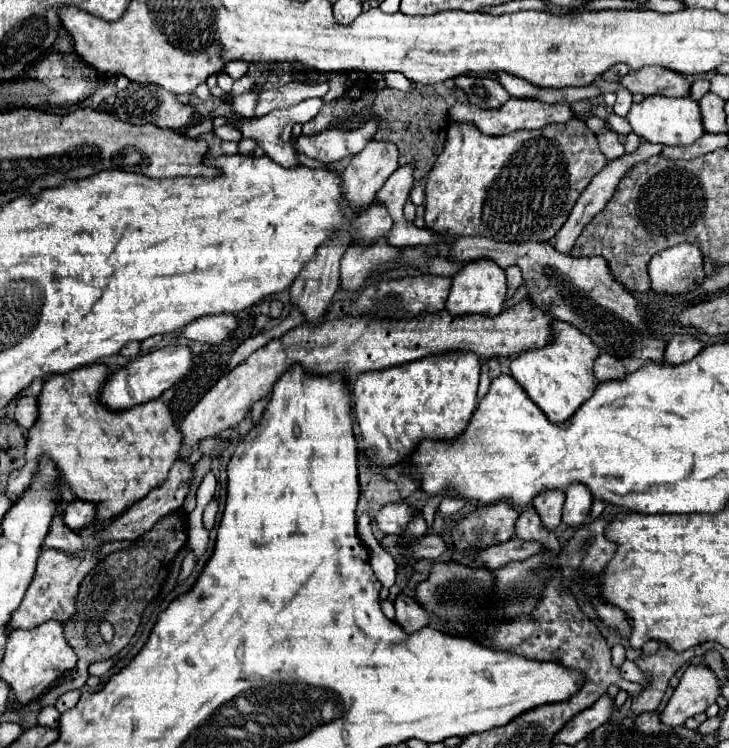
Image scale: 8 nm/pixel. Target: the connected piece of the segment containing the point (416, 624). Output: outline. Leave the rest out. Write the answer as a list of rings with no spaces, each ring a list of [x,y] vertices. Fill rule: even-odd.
[[[399,594],[395,598],[395,622],[407,632],[413,634],[431,622],[429,614],[415,602],[415,598]]]

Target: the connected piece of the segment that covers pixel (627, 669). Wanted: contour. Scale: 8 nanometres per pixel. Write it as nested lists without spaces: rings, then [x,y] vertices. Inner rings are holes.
[[[625,660],[623,666],[619,666],[619,672],[621,672],[621,676],[623,676],[625,680],[629,680],[629,682],[639,682],[639,684],[643,684],[643,680],[645,680],[643,672],[639,672],[639,668],[637,668],[631,660]]]

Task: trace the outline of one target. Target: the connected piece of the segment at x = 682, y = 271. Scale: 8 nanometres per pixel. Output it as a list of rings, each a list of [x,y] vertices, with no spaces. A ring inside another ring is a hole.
[[[677,244],[675,248],[667,248],[663,252],[657,252],[651,258],[651,264],[647,264],[649,280],[651,280],[651,292],[661,296],[681,296],[689,290],[699,288],[699,284],[705,280],[703,272],[703,256],[695,244]]]

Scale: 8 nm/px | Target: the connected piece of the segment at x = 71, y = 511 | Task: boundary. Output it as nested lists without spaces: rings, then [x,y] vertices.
[[[73,500],[63,512],[63,522],[73,530],[83,530],[95,522],[95,506],[83,500]]]

